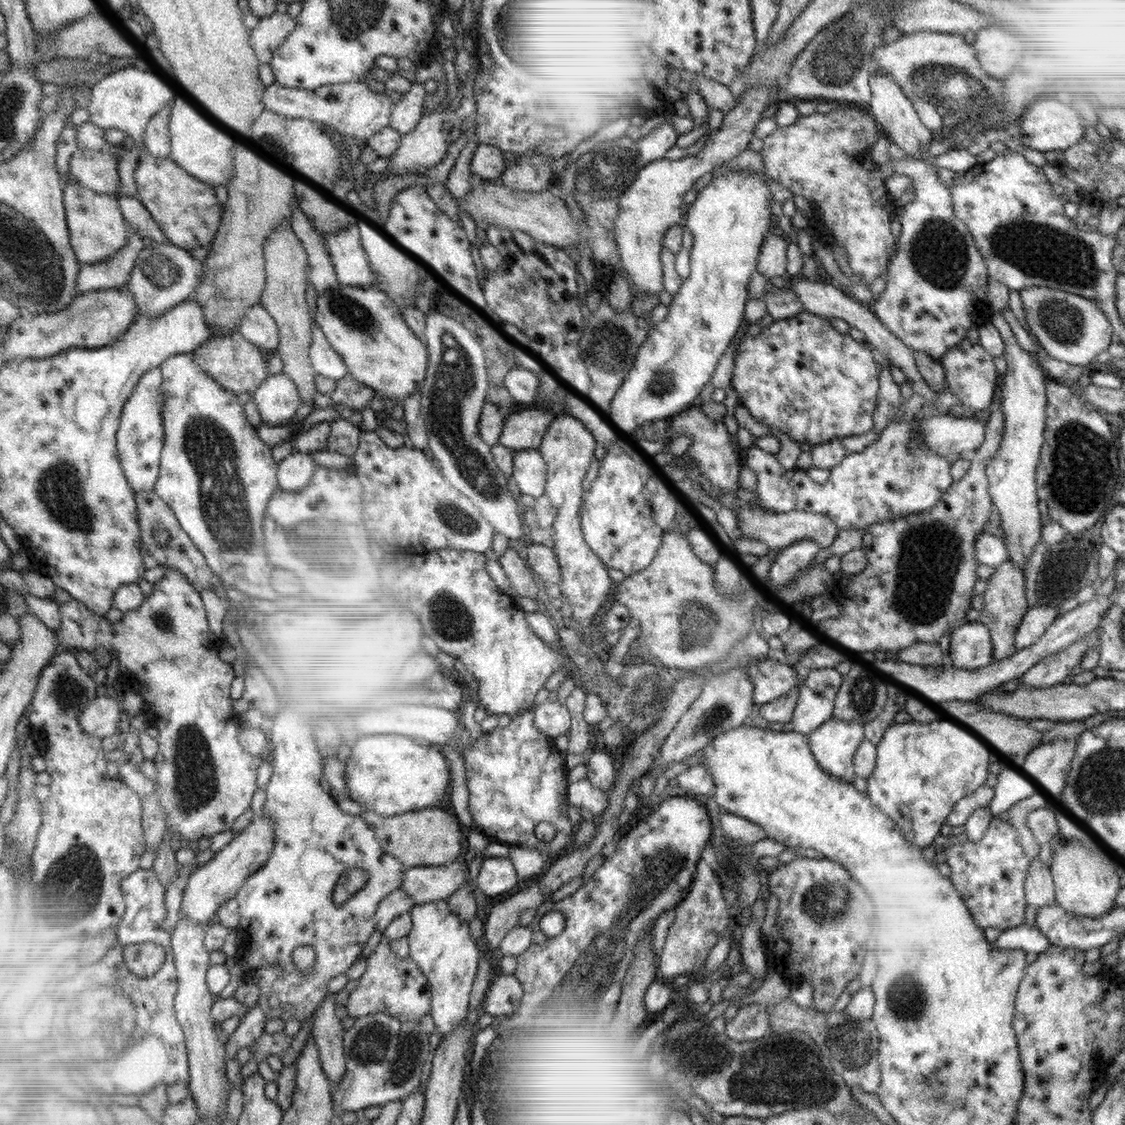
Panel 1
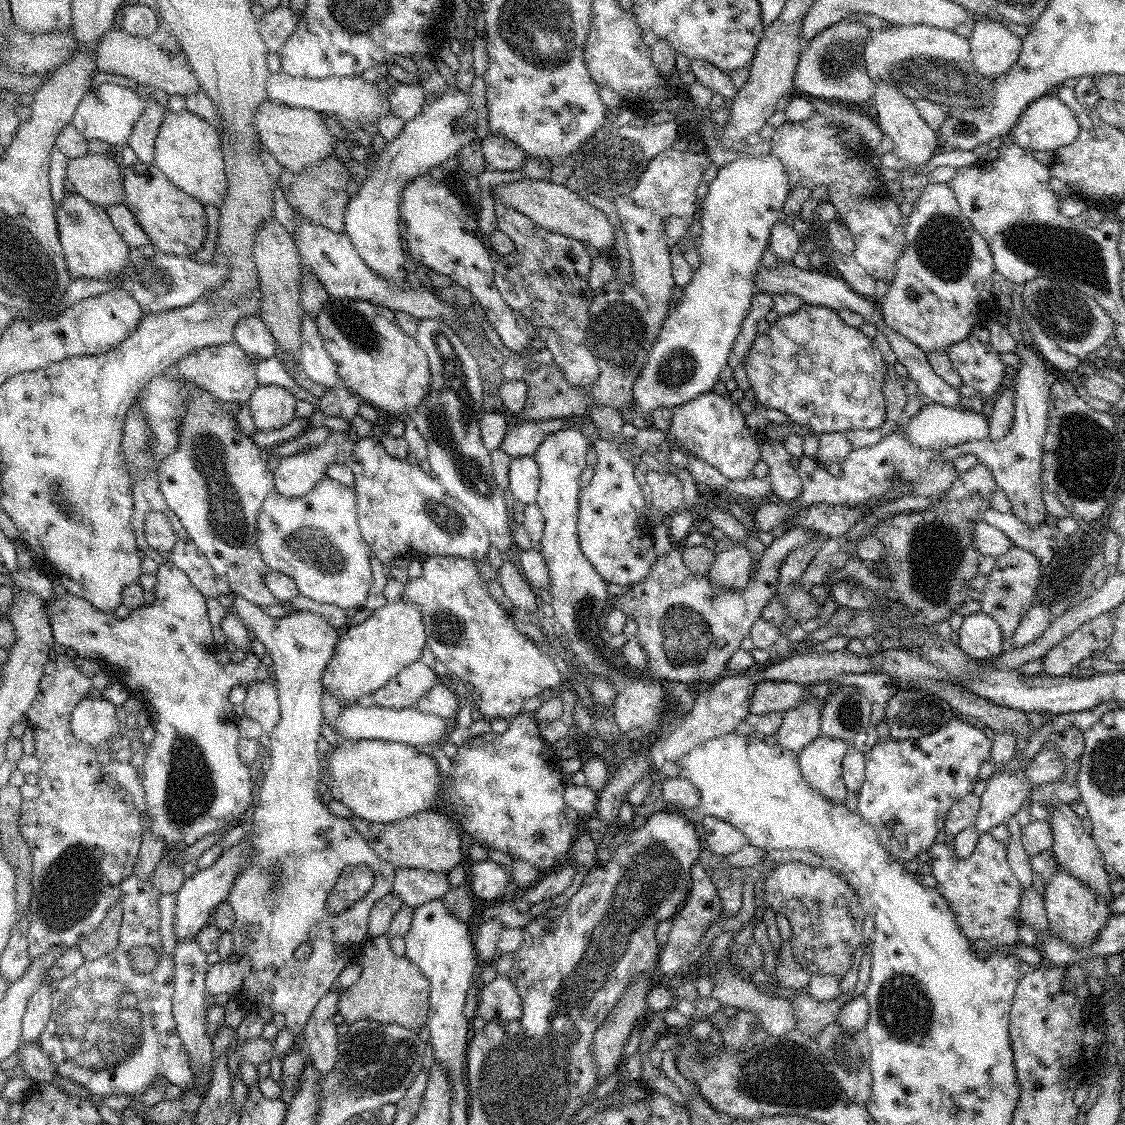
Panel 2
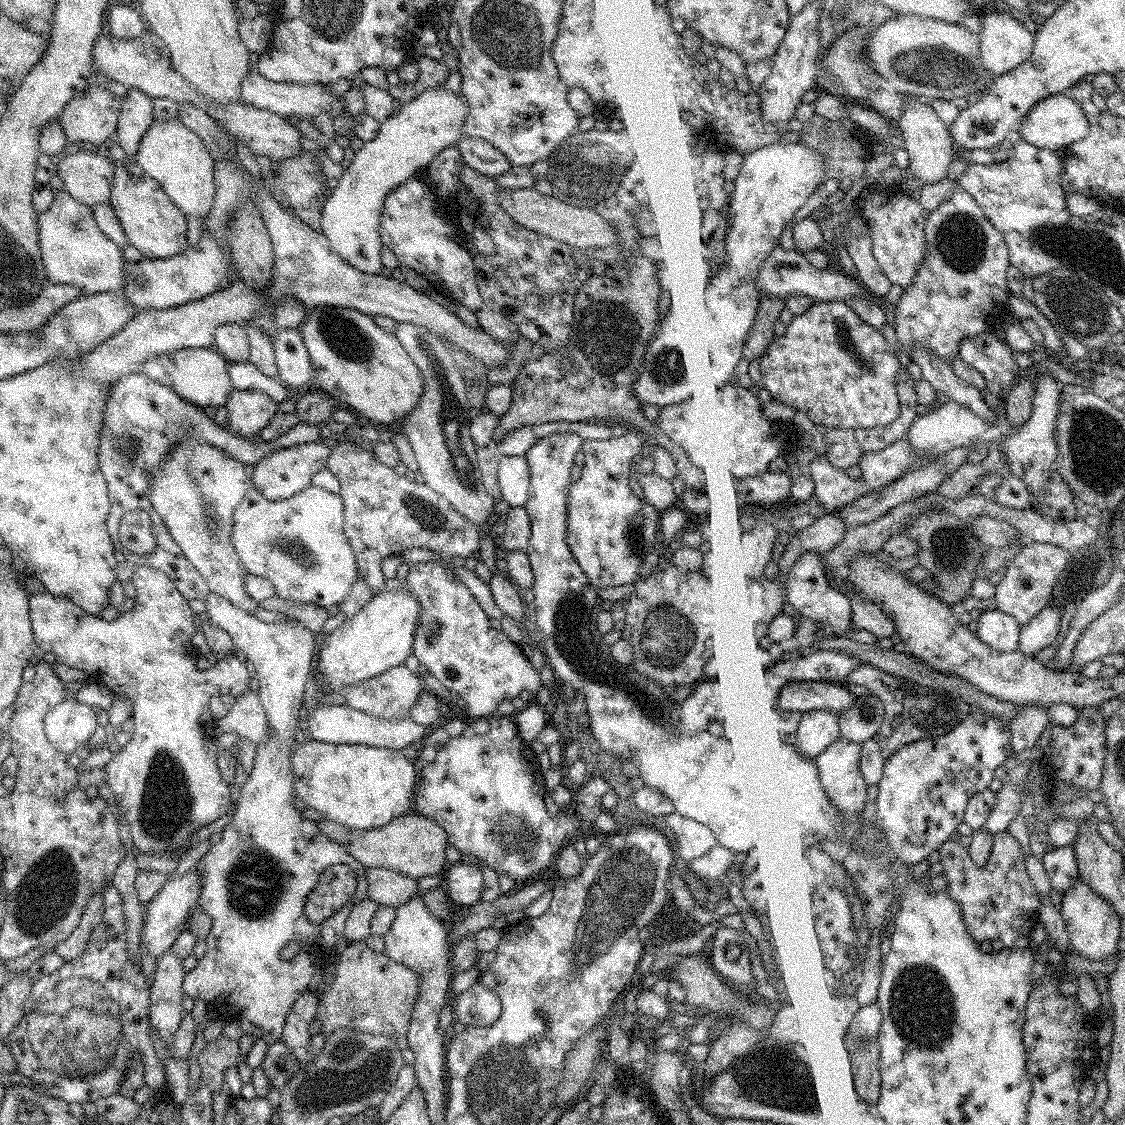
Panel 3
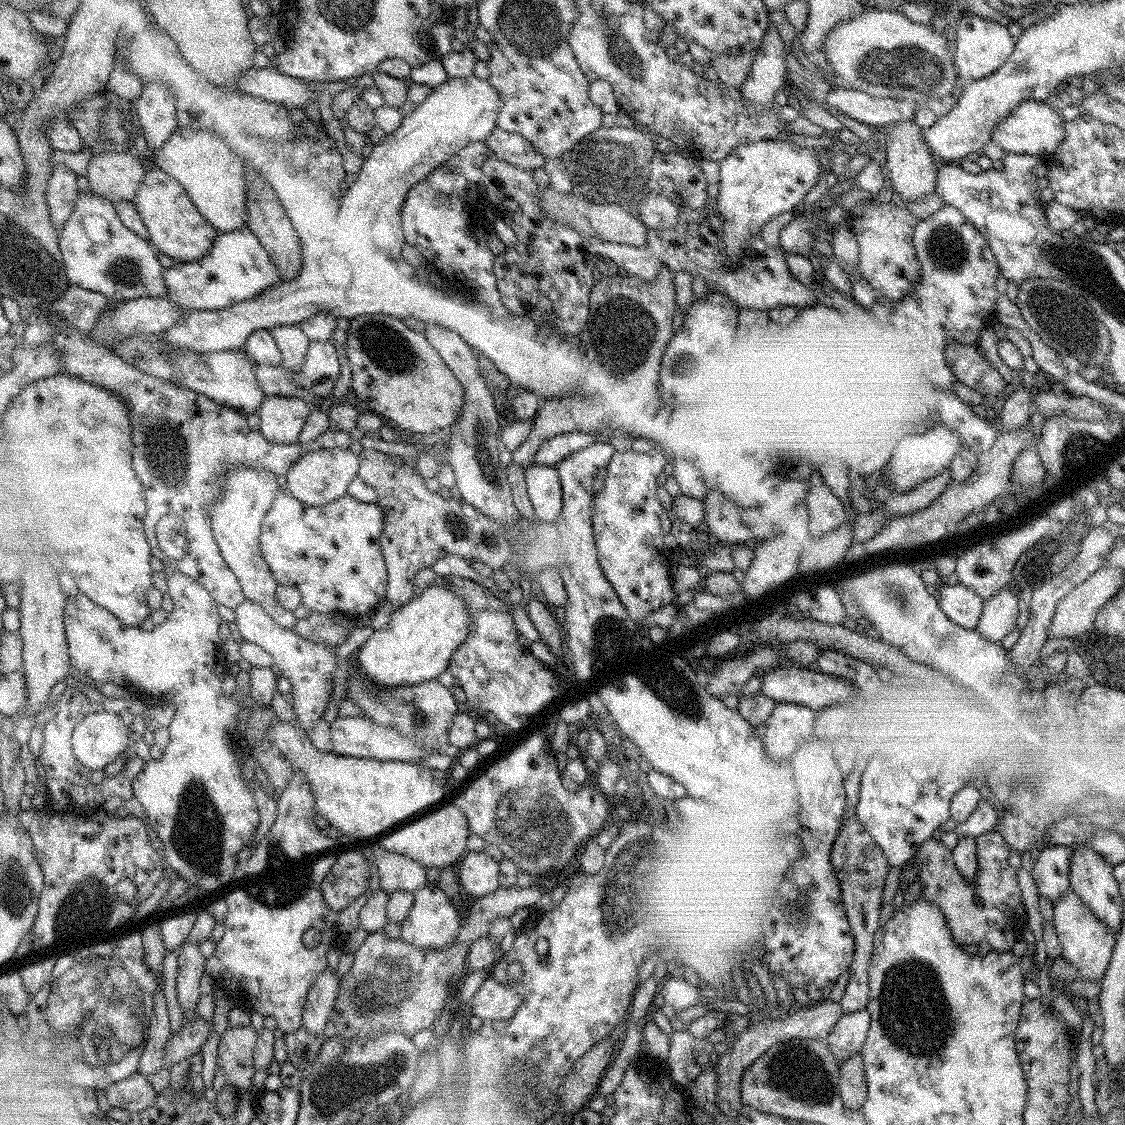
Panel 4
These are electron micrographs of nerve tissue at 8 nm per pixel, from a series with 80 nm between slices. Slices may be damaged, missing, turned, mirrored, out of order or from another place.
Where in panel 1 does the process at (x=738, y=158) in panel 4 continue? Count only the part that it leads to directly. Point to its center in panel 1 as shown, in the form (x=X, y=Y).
(x=729, y=219)

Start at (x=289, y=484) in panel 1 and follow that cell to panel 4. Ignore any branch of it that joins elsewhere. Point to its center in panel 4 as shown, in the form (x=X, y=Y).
(x=322, y=476)

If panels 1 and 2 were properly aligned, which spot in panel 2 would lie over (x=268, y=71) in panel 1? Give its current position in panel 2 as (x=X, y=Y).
(x=277, y=60)

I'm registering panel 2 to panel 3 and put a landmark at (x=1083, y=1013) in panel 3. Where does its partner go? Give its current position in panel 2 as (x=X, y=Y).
(x=1072, y=1015)

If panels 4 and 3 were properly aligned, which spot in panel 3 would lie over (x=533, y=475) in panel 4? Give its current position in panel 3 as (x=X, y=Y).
(x=507, y=463)

